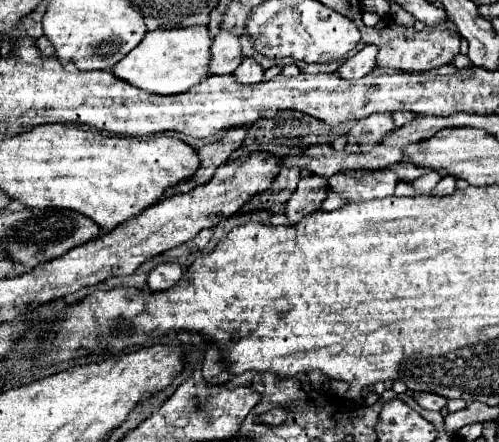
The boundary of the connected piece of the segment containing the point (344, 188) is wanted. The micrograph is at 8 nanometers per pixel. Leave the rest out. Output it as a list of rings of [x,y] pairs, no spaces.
[[[390,171],[374,173],[364,179],[352,179],[346,175],[332,175],[328,179],[330,189],[342,193],[350,201],[370,201],[380,197],[390,197],[398,183],[398,177]]]

